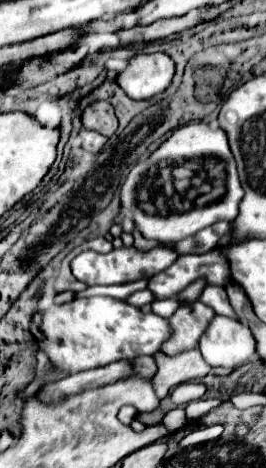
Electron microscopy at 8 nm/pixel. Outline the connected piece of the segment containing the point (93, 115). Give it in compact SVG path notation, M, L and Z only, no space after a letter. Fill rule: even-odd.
M105 100L87 106L87 110L83 112L83 126L111 138L117 132L117 116L113 106Z

